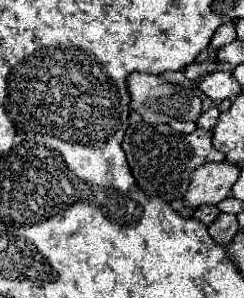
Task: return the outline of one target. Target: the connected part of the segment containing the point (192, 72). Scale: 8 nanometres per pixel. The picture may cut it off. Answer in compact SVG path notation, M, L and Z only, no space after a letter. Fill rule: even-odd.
M193 62L193 64L189 64L187 68L183 68L185 76L187 76L191 82L195 82L199 76L205 76L205 74L209 74L209 72L213 72L213 70L215 70L215 64L213 64L213 62L203 62L203 64Z

